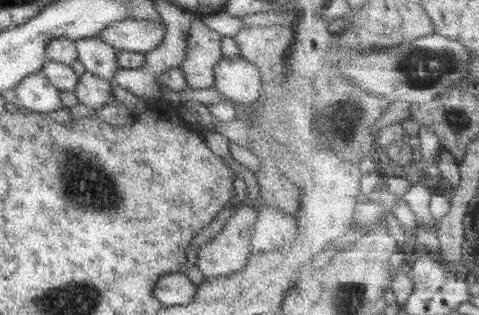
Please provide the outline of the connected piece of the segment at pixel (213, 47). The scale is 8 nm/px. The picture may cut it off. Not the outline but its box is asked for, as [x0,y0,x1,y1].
[178,19,222,90]

